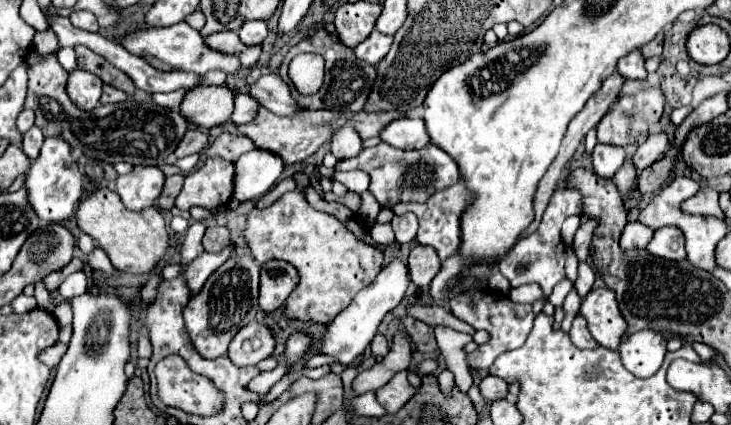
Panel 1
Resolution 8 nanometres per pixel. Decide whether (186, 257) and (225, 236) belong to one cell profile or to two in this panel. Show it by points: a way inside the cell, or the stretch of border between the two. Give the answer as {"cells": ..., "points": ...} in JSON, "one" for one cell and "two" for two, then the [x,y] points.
{"cells":"two","points":[[204,251],[202,238],[203,235],[207,232],[207,223]]}

